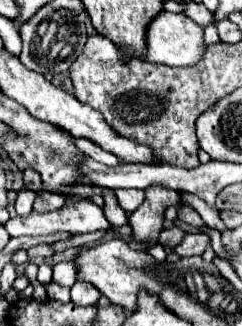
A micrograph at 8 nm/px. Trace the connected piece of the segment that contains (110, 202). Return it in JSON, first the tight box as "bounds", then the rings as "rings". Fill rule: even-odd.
{"bounds":[103,188,127,226],"rings":[[[103,188],[103,200],[105,200],[105,208],[103,208],[105,218],[107,218],[111,224],[115,224],[115,226],[127,224],[127,214],[125,214],[125,210],[119,206],[119,202],[117,202],[117,198],[115,198],[115,190]]]}

